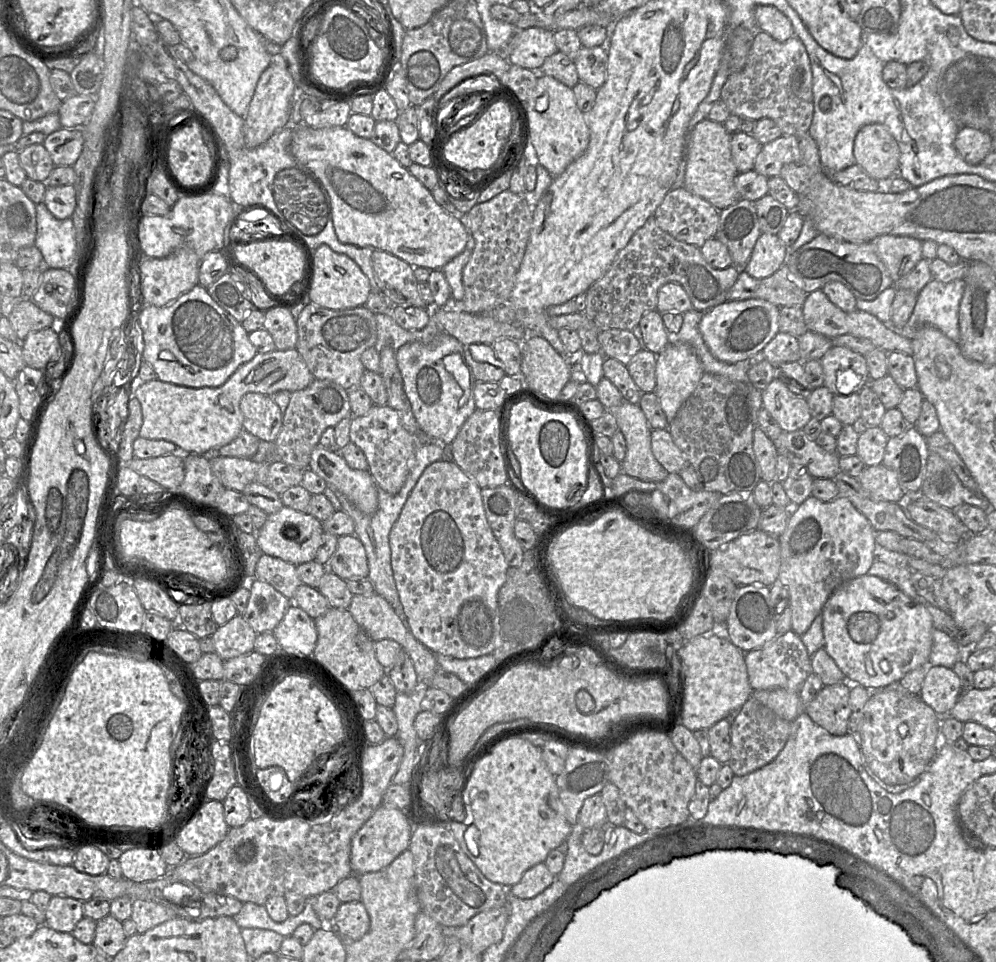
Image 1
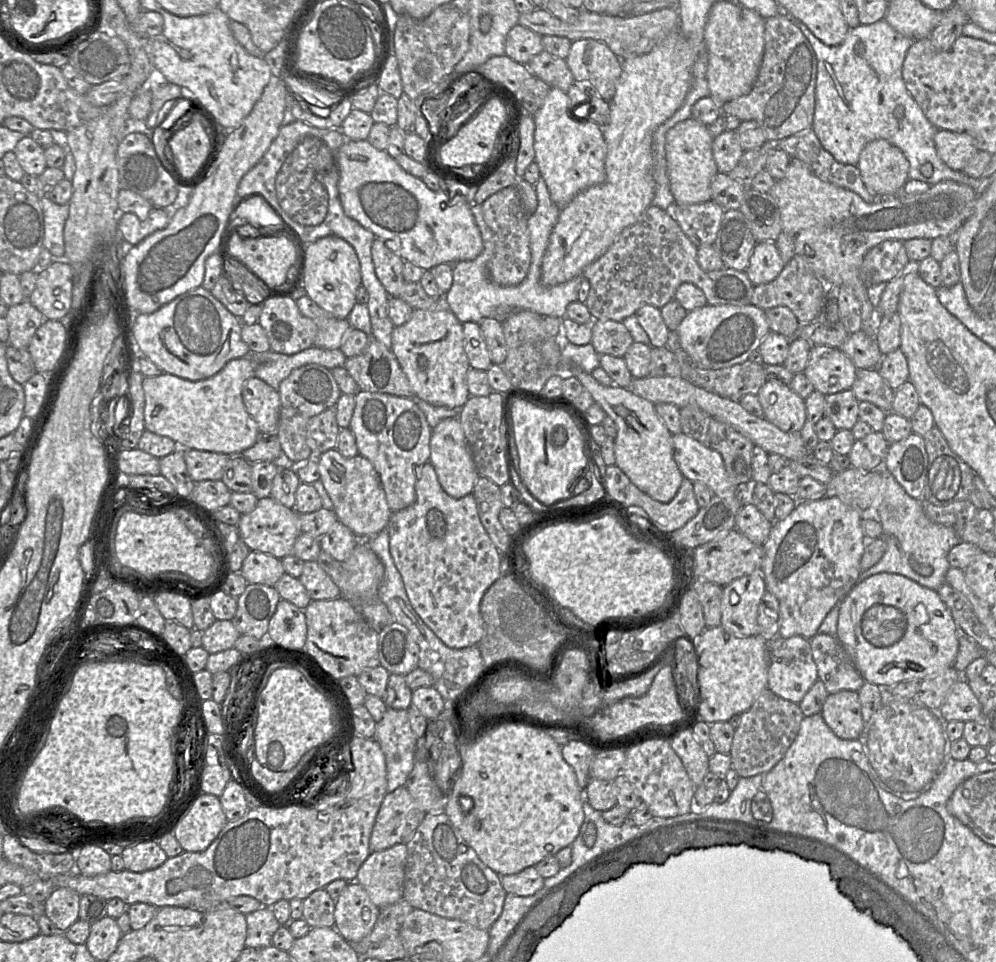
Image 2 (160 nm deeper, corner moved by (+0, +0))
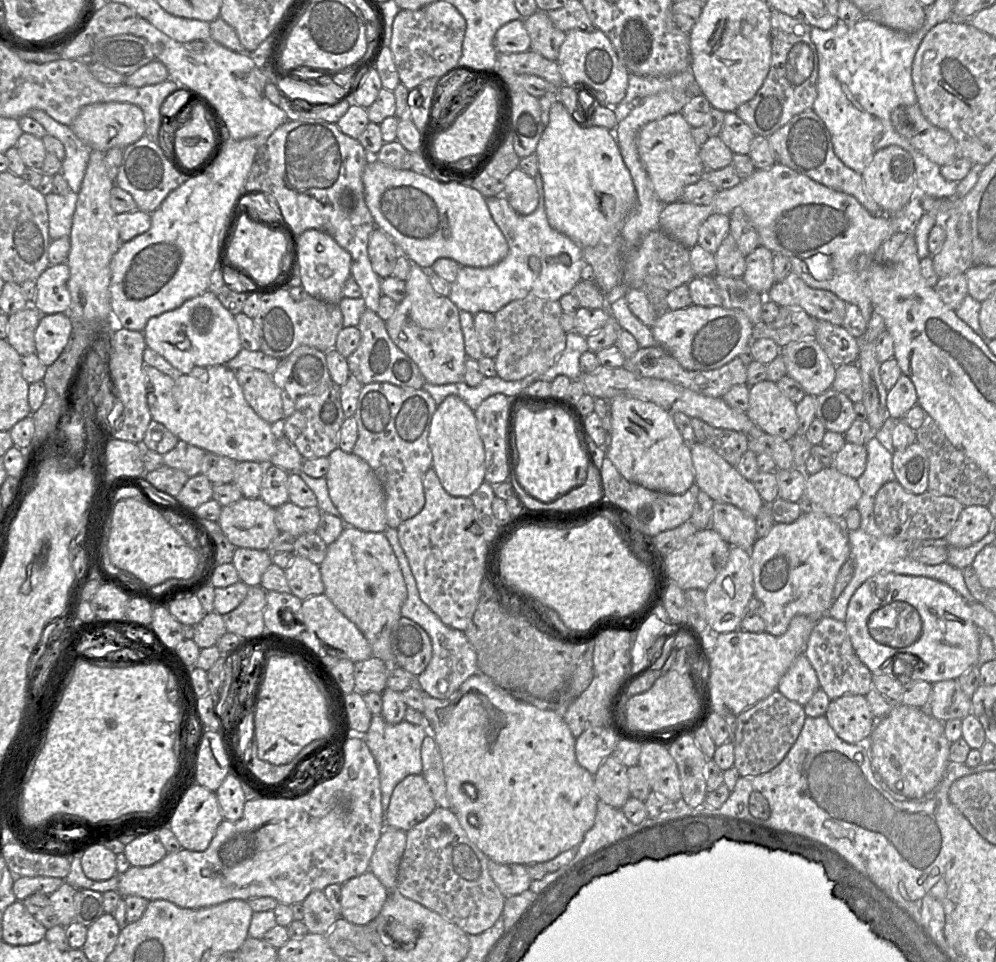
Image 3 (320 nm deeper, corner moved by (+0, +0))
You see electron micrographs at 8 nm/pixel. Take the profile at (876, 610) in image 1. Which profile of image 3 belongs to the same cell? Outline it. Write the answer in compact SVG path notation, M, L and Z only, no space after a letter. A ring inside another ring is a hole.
M892 572L880 573L870 577L851 597L847 608L845 625L855 653L862 663L868 667L871 673L873 675L887 675L890 678L901 682L903 685L917 681L926 681L933 684L943 680L956 680L970 668L978 665L980 630L972 618L970 604L950 586L935 579L923 576L896 574Z

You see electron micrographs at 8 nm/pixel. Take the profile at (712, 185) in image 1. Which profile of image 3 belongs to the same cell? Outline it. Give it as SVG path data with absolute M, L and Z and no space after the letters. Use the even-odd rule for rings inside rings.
M681 113L670 114L641 127L637 134L637 150L655 194L664 204L681 199L686 186L697 182L706 172L700 158L700 147L692 136L692 127Z

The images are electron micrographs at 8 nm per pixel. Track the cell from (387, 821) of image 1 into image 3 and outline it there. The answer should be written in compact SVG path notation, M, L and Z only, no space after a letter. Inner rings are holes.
M422 774L409 775L393 790L385 824L408 832L425 820L436 807L430 787Z

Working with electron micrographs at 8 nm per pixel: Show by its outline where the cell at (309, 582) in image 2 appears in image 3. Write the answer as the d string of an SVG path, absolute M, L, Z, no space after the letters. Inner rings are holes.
M295 555L291 565L284 572L290 593L301 601L324 594L319 565L305 557Z

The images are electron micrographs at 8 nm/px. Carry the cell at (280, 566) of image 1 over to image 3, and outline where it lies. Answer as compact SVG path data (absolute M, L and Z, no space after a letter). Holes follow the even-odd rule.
M236 548L232 564L236 568L240 581L248 587L259 587L266 569L272 564L272 554L268 551Z

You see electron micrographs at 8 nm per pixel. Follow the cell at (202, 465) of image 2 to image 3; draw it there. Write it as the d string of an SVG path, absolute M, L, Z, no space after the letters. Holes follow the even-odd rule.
M179 440L177 445L163 455L164 465L183 471L189 478L201 474L206 450Z

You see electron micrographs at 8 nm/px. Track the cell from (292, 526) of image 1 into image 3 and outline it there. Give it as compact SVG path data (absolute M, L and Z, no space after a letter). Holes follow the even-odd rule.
M242 497L239 501L224 506L217 523L236 548L268 551L271 542L280 533L275 523L275 509L267 505L261 498Z

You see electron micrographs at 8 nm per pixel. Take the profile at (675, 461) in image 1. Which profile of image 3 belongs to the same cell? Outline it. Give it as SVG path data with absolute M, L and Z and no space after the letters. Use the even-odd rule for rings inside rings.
M694 442L690 445L695 484L714 502L732 504L748 515L755 517L765 504L753 484L746 480L711 448Z

